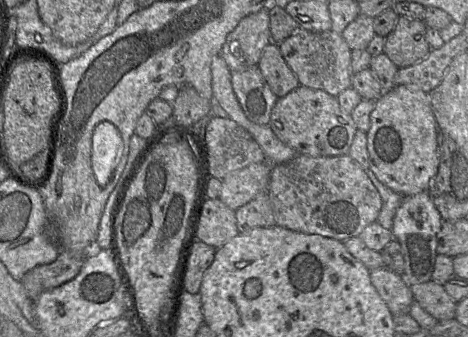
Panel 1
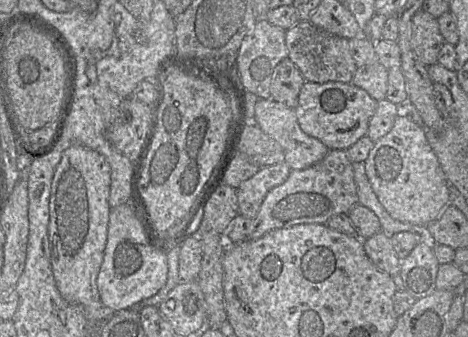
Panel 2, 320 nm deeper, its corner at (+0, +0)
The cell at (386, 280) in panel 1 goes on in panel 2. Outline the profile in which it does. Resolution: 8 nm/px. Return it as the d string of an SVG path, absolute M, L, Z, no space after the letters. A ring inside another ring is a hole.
M380 231L363 240L363 247L377 268L391 276L398 275L401 260L395 253L389 235Z

